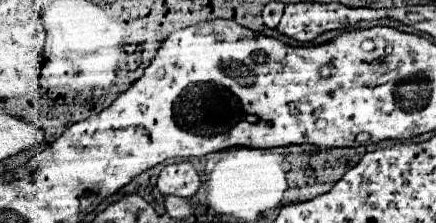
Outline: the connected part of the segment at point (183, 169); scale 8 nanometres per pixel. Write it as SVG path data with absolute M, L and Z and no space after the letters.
M190 162L168 164L158 176L158 190L164 196L194 196L200 188L200 176Z

